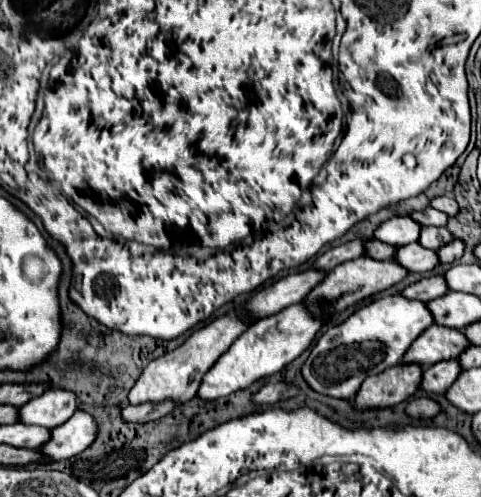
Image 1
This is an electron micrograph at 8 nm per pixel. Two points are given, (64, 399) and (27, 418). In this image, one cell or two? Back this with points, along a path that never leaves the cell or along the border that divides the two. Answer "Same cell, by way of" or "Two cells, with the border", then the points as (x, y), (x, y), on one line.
Same cell, by way of (56, 397)

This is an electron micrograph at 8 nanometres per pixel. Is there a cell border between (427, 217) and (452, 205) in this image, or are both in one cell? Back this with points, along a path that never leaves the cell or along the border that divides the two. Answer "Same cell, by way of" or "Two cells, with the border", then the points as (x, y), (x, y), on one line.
Two cells, with the border (430, 205), (432, 208), (435, 208), (436, 210), (441, 210), (444, 214), (450, 215)

